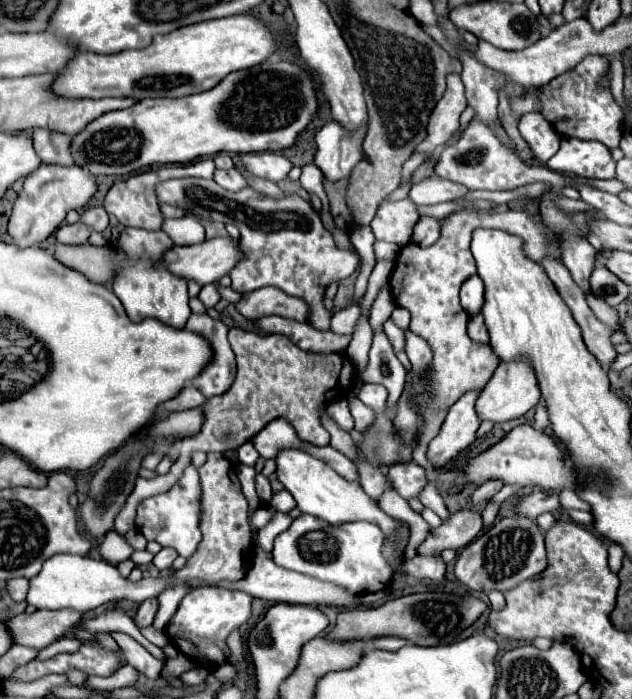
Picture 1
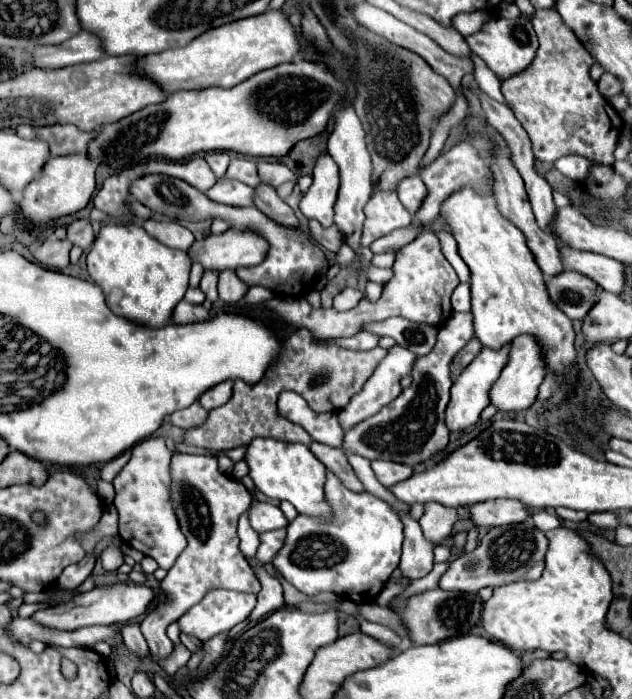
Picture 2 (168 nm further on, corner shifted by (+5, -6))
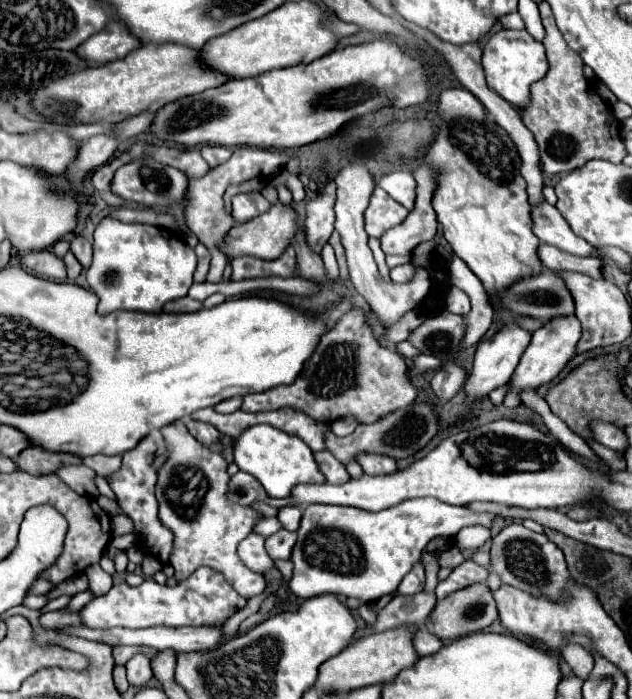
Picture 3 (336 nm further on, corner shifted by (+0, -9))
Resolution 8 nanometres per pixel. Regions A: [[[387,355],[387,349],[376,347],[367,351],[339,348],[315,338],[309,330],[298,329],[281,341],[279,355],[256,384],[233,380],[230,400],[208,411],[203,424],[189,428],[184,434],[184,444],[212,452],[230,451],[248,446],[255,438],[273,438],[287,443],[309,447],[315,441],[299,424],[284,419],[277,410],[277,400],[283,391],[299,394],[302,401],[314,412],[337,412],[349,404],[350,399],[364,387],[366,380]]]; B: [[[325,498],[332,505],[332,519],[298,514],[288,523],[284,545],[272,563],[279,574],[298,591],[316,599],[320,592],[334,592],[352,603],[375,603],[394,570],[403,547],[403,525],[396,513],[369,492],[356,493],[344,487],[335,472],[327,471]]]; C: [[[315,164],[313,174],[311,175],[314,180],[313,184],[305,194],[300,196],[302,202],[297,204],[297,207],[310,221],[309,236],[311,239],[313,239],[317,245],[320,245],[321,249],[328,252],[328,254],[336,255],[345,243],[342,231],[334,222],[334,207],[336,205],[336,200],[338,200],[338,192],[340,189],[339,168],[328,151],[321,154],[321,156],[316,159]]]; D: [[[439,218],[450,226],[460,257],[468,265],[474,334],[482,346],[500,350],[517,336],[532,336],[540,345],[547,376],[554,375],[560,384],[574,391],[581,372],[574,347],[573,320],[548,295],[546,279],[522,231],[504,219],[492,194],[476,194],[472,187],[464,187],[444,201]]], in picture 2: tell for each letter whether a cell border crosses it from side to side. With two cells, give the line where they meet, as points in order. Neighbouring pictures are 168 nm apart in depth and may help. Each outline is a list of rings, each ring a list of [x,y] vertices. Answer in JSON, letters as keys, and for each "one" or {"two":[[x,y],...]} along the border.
{"A":"one","B":"one","C":{"two":[[309,219],[315,218],[323,226],[334,225]]},"D":"one"}

